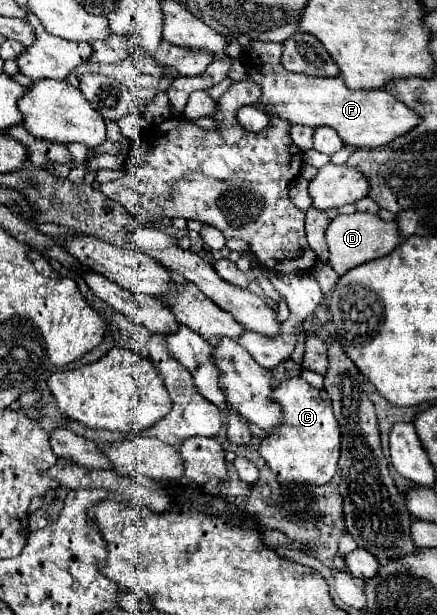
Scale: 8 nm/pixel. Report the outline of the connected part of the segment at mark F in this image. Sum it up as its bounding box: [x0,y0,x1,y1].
[248,42,420,148]

